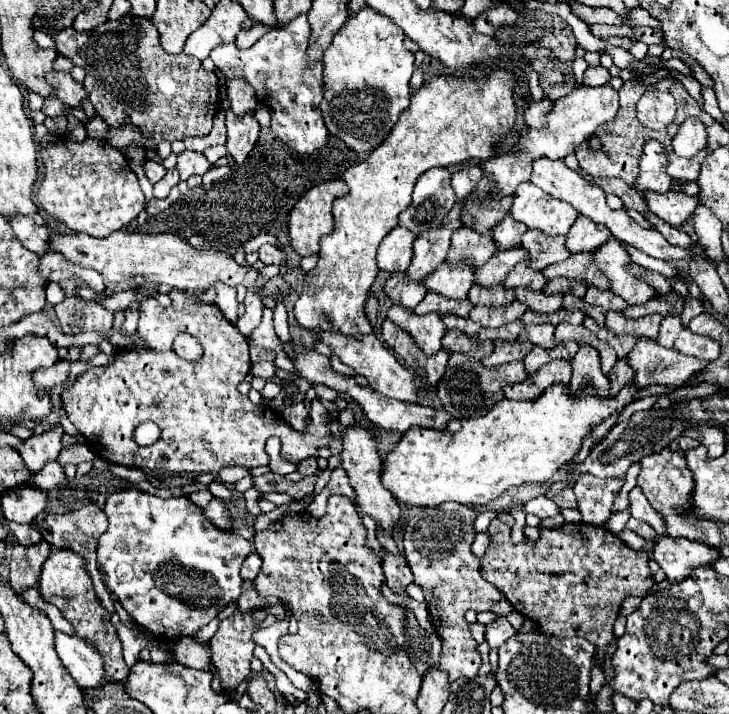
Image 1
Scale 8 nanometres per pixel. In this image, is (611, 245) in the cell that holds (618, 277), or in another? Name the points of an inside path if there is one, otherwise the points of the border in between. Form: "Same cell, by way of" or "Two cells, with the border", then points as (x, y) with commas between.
Same cell, by way of (617, 261)

